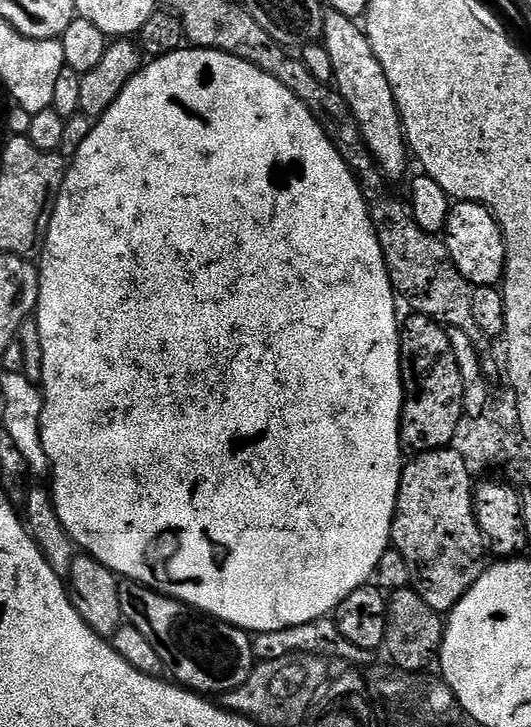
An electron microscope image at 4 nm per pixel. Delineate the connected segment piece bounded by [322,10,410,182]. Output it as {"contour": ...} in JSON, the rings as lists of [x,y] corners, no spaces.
{"contour":[[[328,10],[324,14],[322,43],[334,66],[334,87],[352,111],[370,154],[389,181],[402,179],[410,161],[410,149],[404,138],[404,126],[390,82],[386,82],[382,62],[374,58],[368,35],[357,21],[346,18],[346,14]]]}

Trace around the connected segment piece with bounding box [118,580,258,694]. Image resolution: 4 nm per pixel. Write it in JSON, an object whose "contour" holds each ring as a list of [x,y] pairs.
{"contour":[[[124,580],[118,590],[118,598],[122,602],[122,614],[129,625],[142,632],[143,637],[158,652],[159,658],[164,663],[167,675],[177,685],[183,686],[197,694],[223,694],[242,686],[246,678],[250,678],[252,669],[258,661],[253,648],[253,637],[244,629],[228,624],[224,620],[217,620],[214,616],[208,616],[189,604],[183,604],[172,596],[163,596],[155,592],[146,584],[140,584],[136,580]]]}

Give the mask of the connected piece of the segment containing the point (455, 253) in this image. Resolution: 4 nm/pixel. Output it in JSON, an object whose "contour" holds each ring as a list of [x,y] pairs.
{"contour":[[[469,200],[453,203],[443,235],[454,266],[468,279],[469,284],[496,286],[503,281],[506,258],[504,235],[490,209]]]}

